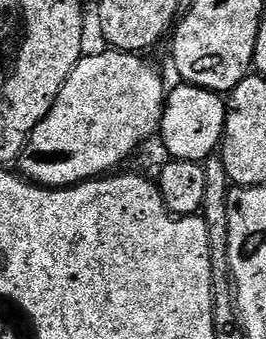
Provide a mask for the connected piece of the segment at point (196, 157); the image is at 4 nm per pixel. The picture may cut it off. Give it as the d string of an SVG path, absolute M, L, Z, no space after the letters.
M177 83L168 90L165 110L161 116L159 138L165 144L168 156L175 161L199 161L218 152L221 138L225 135L225 110L227 101L220 93L212 93L198 85Z

